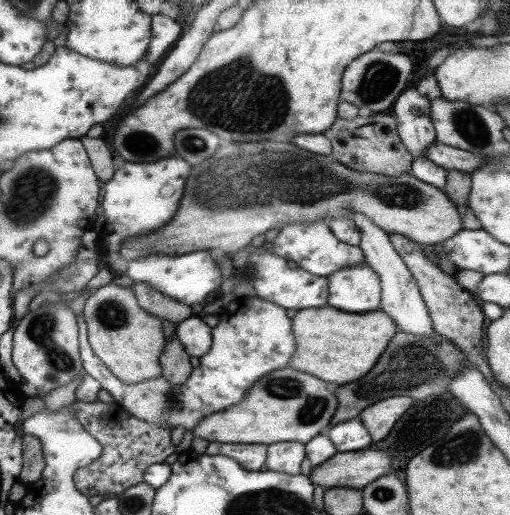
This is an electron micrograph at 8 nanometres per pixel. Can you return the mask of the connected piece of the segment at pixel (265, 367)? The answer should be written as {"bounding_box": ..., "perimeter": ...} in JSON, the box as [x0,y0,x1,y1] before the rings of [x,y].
{"bounding_box":[77,296,295,430],"perimeter":[[[256,296],[251,299],[236,298],[218,312],[218,320],[217,325],[211,329],[210,349],[198,359],[198,368],[190,371],[184,384],[172,386],[162,376],[154,380],[126,384],[120,382],[92,353],[87,342],[87,329],[82,313],[78,313],[77,340],[82,371],[94,378],[101,389],[113,399],[113,403],[118,404],[128,414],[146,423],[166,423],[170,430],[178,426],[192,430],[207,414],[239,404],[248,388],[270,370],[282,368],[295,349],[290,328],[292,320],[286,316],[285,308],[273,302]]]}

